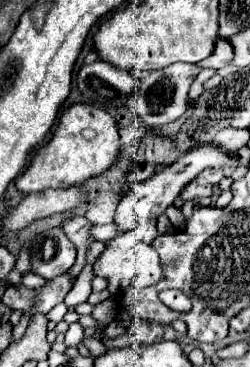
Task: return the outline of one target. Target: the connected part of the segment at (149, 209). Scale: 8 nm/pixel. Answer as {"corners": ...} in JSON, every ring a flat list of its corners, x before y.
{"corners":[[204,143,204,145,198,145,198,147,190,149,190,151,186,151,180,159,176,159,172,165,164,167,164,169,162,169,160,173,156,173,154,177,138,183,138,185,134,185,134,187,128,191,128,195,118,203,114,223,118,225,120,233,134,229,138,223,140,223,140,225,146,225,146,243,150,245,152,239,158,235,158,233,156,233,156,219,158,219,158,215,160,215,168,205,174,203,174,199,180,195,182,187,184,187,186,183,190,183,202,169,208,169,208,167,224,169,224,167,232,165,232,161,234,161,234,155,232,155,232,153,228,153,226,149,222,149,222,147,218,147,218,145,212,145,212,143]]}

